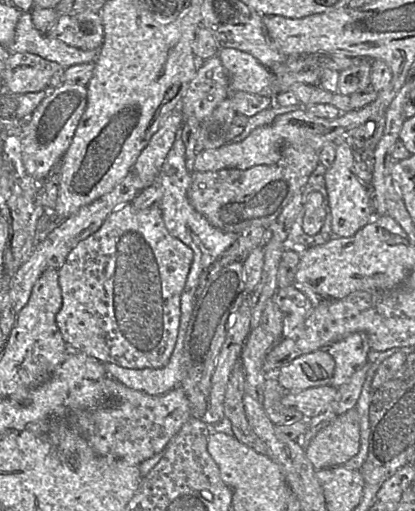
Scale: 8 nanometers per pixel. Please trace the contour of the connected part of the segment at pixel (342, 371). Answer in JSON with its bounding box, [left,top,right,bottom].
[326,332,371,389]

